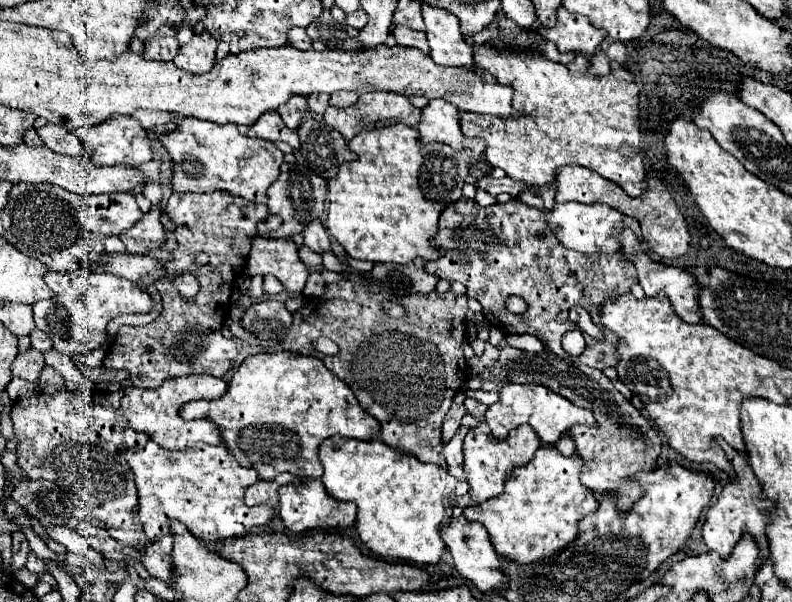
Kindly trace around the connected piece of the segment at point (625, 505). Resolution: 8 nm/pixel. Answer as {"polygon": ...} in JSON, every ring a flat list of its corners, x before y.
{"polygon":[[500,347,500,357,492,367,478,373,484,391,498,391,504,383,538,383,578,407,590,409,598,421,596,427,574,425,570,435,576,443,576,451,586,457,590,471,582,473,582,483,594,493,618,493,618,509,628,511,630,505,642,497,642,489,632,477,640,471,656,469,656,459,660,455,658,431,638,413,638,409,626,401,626,397,614,387,614,383,598,369,590,369,582,363,562,359,550,351,528,353,516,347]]}

